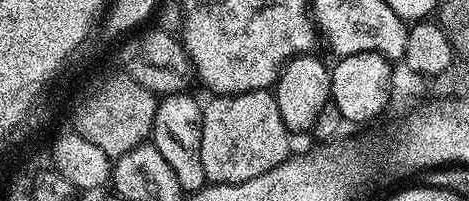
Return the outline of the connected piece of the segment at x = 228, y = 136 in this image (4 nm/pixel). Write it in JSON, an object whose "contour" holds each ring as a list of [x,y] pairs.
{"contour":[[[273,91],[218,94],[210,99],[214,100],[205,101],[202,109],[202,137],[200,138],[200,162],[204,162],[204,174],[210,184],[248,182],[290,159],[292,136],[284,126],[284,118],[280,118],[280,110],[274,101]]]}

